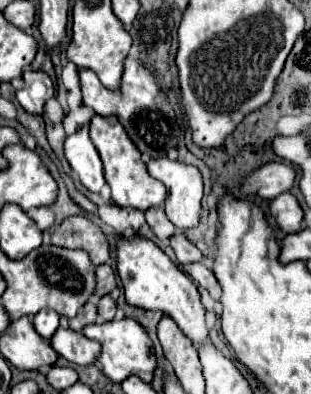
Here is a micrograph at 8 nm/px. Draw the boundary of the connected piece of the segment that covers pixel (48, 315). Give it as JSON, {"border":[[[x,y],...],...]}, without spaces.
{"border":[[[41,310],[33,316],[33,326],[41,338],[51,338],[59,328],[59,314],[55,310]]]}

